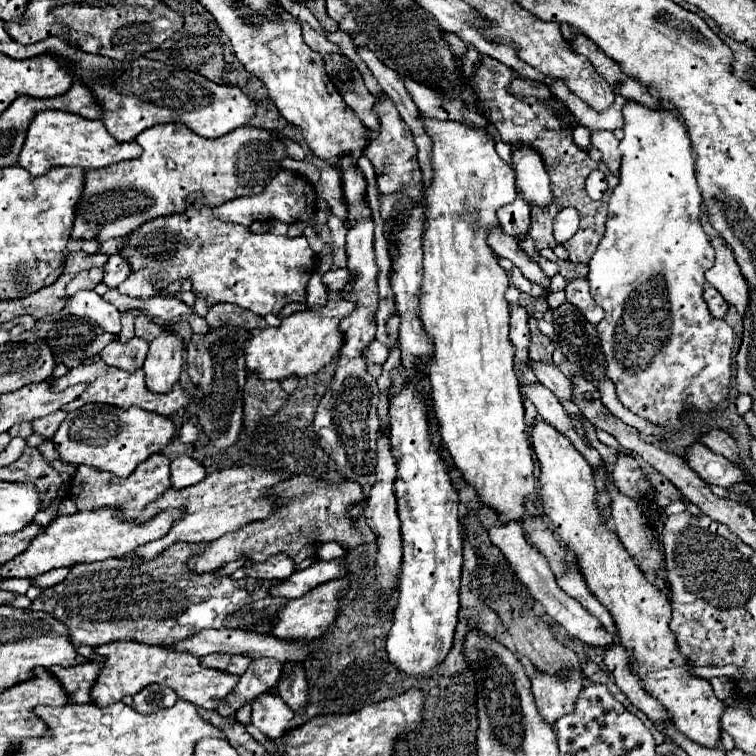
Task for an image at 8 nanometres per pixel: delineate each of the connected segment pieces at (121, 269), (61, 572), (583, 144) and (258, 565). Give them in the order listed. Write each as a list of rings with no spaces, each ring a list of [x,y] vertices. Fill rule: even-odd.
[[[113,254],[113,256],[109,256],[109,260],[105,262],[105,266],[103,266],[103,284],[107,286],[107,288],[117,288],[125,278],[127,278],[127,274],[131,272],[129,270],[129,266],[127,266],[127,262],[123,262],[123,256],[121,254]]]
[[[61,567],[53,569],[45,574],[41,574],[34,578],[34,585],[41,588],[53,587],[61,583],[69,573],[70,567]]]
[[[577,126],[577,128],[573,130],[573,138],[575,138],[575,144],[577,144],[579,148],[583,148],[583,150],[589,150],[589,148],[591,148],[591,134],[589,134],[587,128]]]
[[[279,552],[279,554],[275,554],[275,556],[267,558],[265,562],[255,562],[255,564],[247,570],[247,576],[267,578],[267,580],[285,580],[285,578],[289,578],[293,572],[295,572],[293,560],[291,560],[285,552]]]

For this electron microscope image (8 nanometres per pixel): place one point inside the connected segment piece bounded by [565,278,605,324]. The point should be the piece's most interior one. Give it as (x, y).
(577, 291)

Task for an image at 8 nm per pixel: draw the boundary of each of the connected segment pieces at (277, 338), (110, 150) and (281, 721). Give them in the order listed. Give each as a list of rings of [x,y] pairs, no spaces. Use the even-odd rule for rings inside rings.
[[[339,298],[329,300],[323,308],[309,308],[295,312],[281,320],[279,328],[253,328],[249,340],[245,342],[245,366],[249,372],[255,372],[259,380],[285,380],[289,376],[309,376],[319,368],[329,364],[341,348],[341,330],[339,322],[351,314],[355,308],[353,302]]]
[[[45,110],[39,112],[27,130],[27,138],[19,156],[19,166],[31,176],[43,176],[53,166],[81,166],[81,168],[105,168],[121,160],[139,158],[141,146],[137,142],[117,142],[101,120],[79,118],[71,112]]]
[[[265,692],[259,698],[255,698],[255,702],[253,702],[251,722],[269,740],[277,740],[279,736],[283,736],[287,732],[285,728],[293,716],[295,716],[295,712],[275,692]]]

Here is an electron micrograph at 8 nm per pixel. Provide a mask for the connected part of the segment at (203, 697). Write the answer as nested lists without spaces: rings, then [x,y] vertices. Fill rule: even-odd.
[[[111,642],[107,646],[93,648],[95,654],[105,656],[101,672],[91,688],[91,702],[99,706],[109,706],[119,702],[123,696],[135,696],[149,684],[163,684],[175,694],[195,706],[215,710],[217,702],[221,702],[237,684],[239,678],[231,678],[231,674],[219,674],[219,670],[205,670],[199,666],[197,656],[187,652],[175,652],[167,646],[143,646],[135,642]]]

